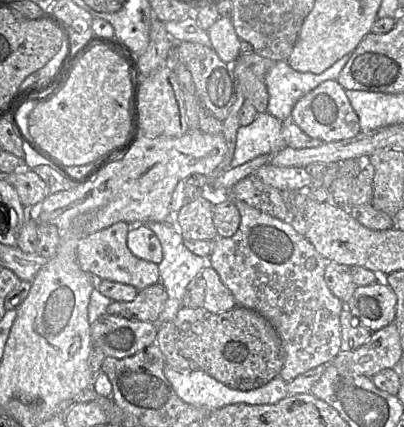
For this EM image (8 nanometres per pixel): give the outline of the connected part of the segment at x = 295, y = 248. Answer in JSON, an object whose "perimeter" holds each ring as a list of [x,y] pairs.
{"perimeter":[[[233,200],[241,215],[240,226],[232,237],[218,236],[214,240],[209,265],[231,291],[237,306],[259,313],[277,331],[286,352],[280,378],[289,382],[318,366],[327,366],[341,353],[340,315],[344,309],[344,303],[330,291],[324,280],[329,261],[289,221],[281,221],[243,201]]]}

